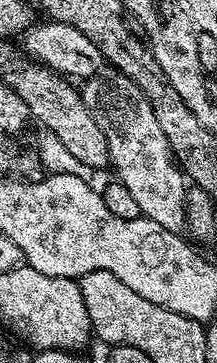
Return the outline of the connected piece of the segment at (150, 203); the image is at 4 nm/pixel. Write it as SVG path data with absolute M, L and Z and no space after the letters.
M100 73L95 78L85 78L79 93L106 137L111 166L116 166L115 178L130 189L143 218L158 221L162 229L183 232L189 190L186 176L176 162L166 141L166 133L162 133L162 125L158 125L158 117L154 117L154 109L150 101L146 101L142 89L138 89L130 77L111 74Z

